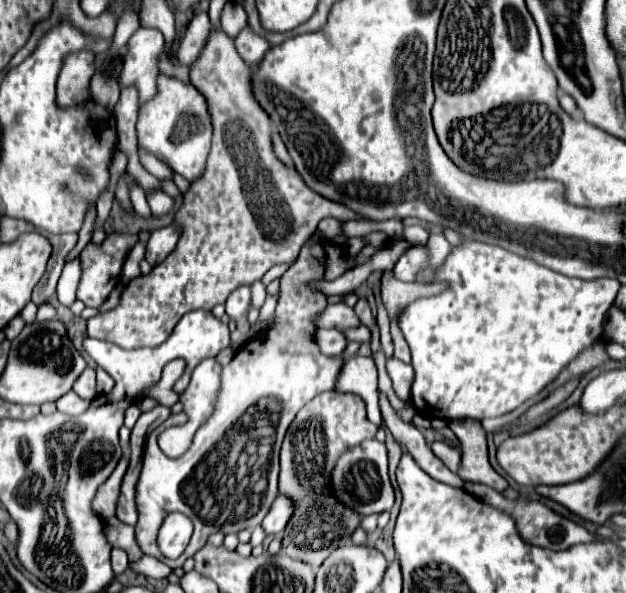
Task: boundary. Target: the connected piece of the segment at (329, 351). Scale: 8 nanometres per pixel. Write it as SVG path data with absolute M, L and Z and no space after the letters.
M325 328L315 330L315 342L321 354L325 356L339 356L347 346L345 336L339 330L325 330Z

